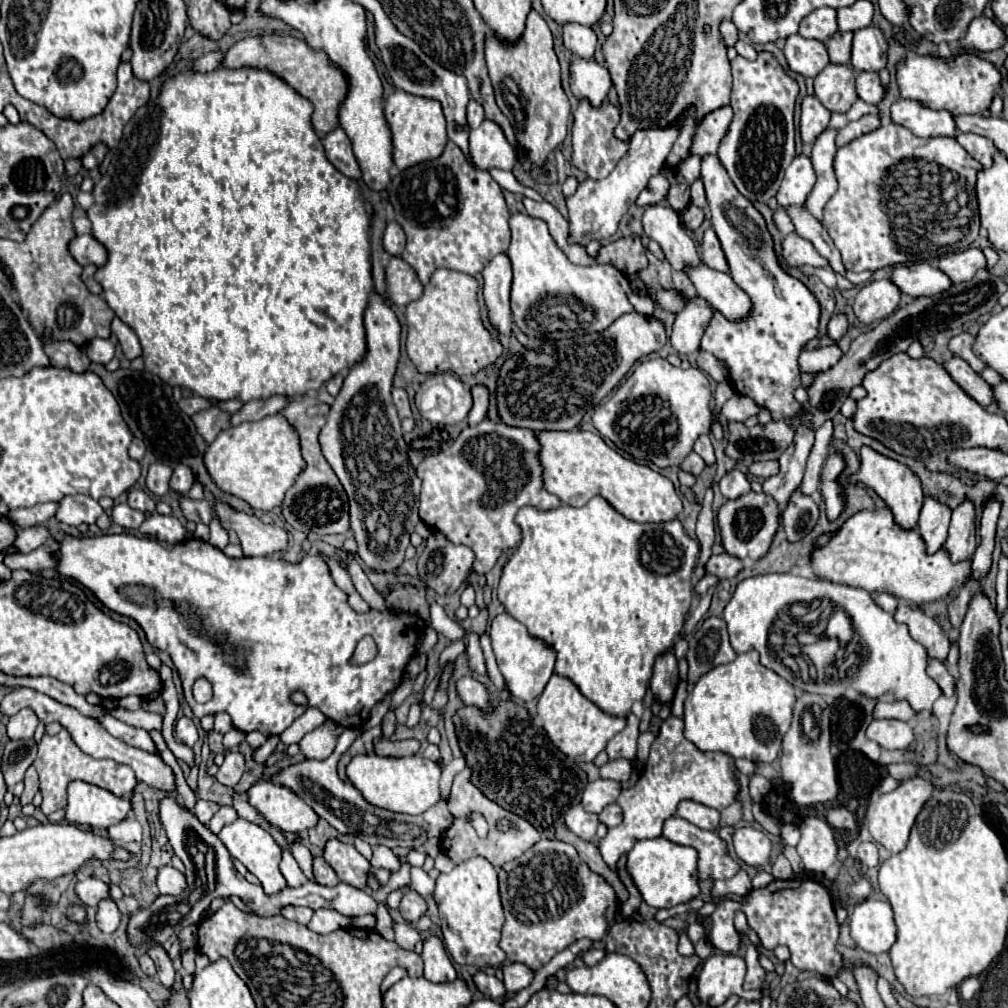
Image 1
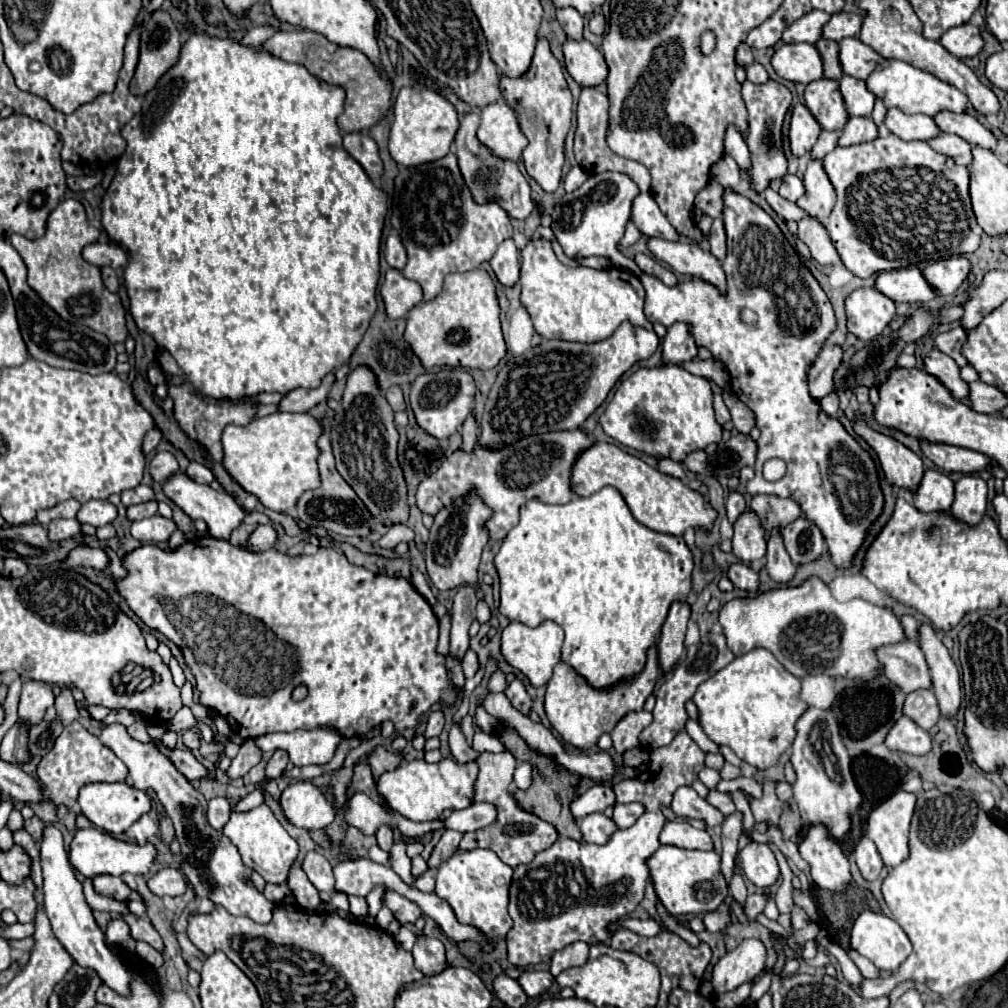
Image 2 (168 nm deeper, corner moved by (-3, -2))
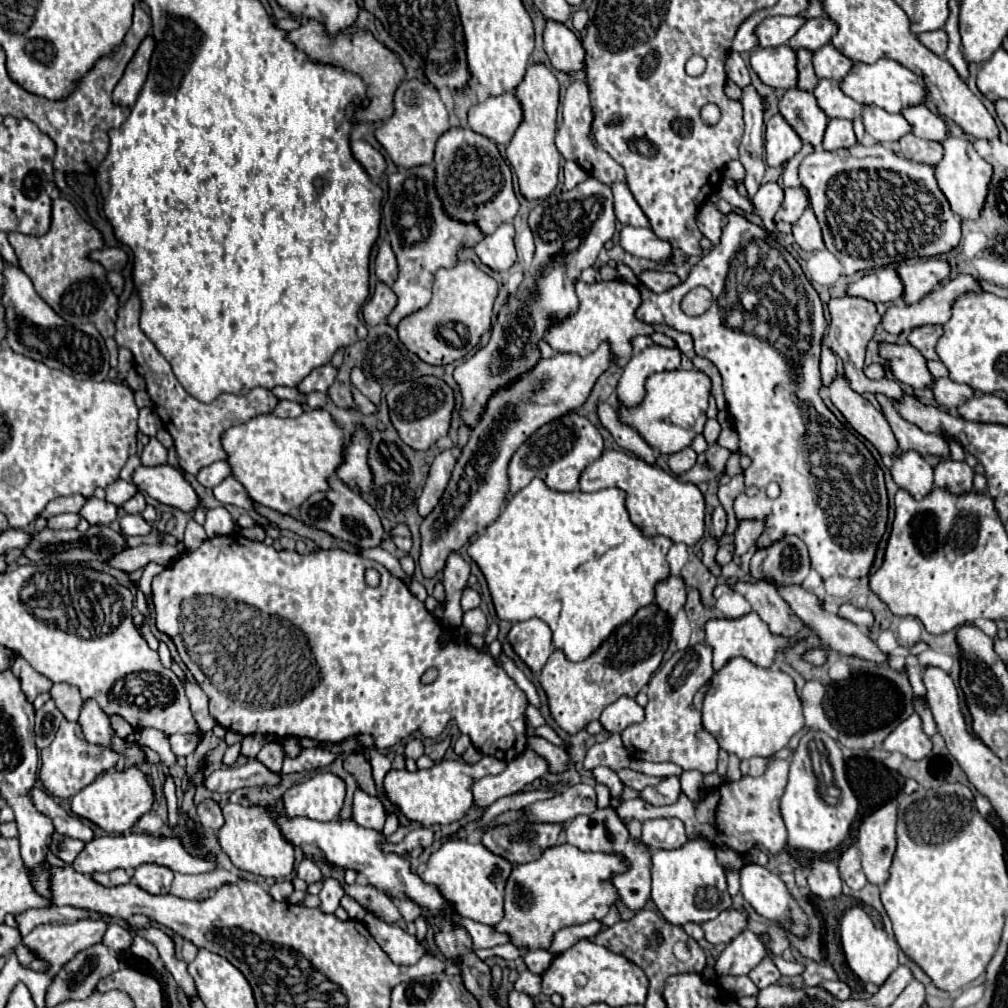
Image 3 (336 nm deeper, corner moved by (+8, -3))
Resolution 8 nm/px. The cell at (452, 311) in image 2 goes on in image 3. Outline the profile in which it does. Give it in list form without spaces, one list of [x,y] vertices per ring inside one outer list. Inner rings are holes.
[[[458,261],[456,267],[436,271],[432,301],[424,309],[420,309],[420,311],[416,311],[416,313],[412,313],[412,315],[408,315],[408,317],[404,317],[400,321],[398,337],[404,343],[404,347],[408,347],[412,353],[416,353],[426,363],[448,365],[448,363],[452,363],[456,359],[462,359],[472,347],[476,347],[476,343],[480,341],[482,333],[491,329],[496,295],[498,295],[498,283],[488,273],[478,269],[472,261]]]

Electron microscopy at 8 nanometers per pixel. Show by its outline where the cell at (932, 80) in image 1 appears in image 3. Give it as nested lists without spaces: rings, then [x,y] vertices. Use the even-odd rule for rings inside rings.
[[[878,59],[872,65],[854,63],[846,77],[840,81],[840,89],[860,105],[878,105],[888,113],[900,113],[904,107],[920,105],[926,99],[924,83],[920,83],[920,77],[892,59]]]

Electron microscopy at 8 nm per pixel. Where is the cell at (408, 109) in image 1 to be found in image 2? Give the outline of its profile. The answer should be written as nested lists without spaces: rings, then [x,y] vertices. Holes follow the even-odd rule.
[[[409,86],[399,90],[393,112],[395,112],[395,120],[389,132],[389,152],[397,164],[417,166],[447,156],[459,128],[457,112],[449,100],[445,100],[441,94],[429,88]]]

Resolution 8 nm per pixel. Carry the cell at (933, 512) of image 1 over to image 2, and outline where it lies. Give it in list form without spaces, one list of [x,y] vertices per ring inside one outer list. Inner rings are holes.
[[[925,470],[925,476],[913,494],[913,504],[921,512],[949,512],[955,500],[953,480],[939,470]]]

